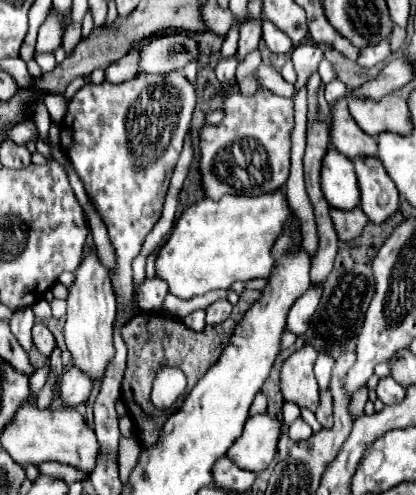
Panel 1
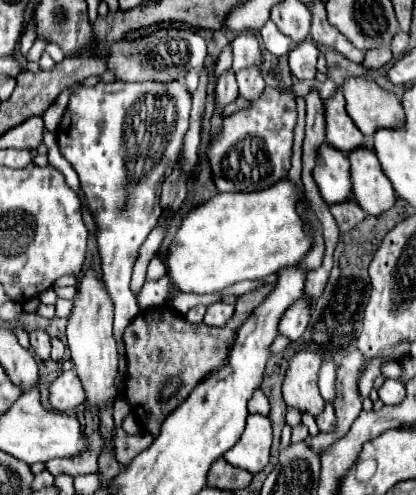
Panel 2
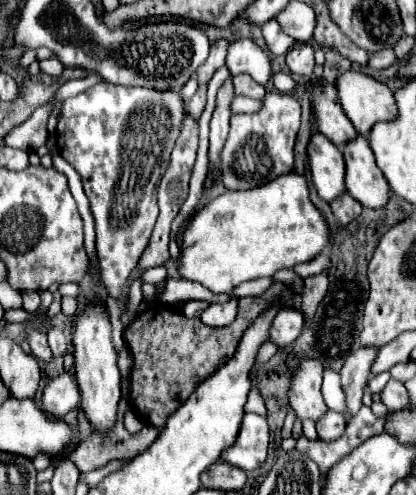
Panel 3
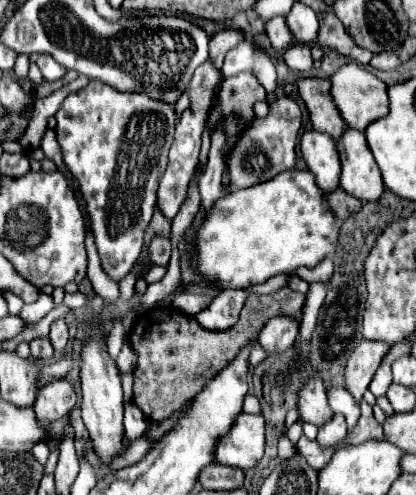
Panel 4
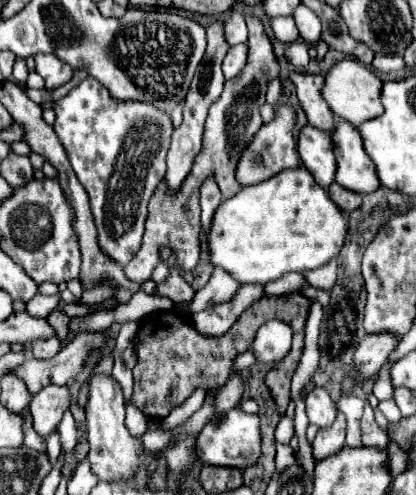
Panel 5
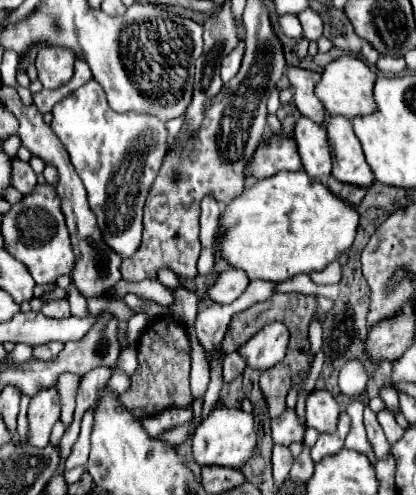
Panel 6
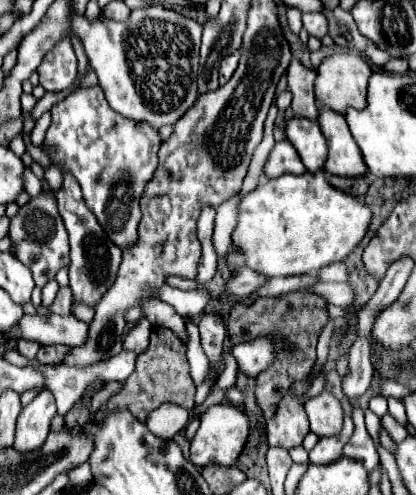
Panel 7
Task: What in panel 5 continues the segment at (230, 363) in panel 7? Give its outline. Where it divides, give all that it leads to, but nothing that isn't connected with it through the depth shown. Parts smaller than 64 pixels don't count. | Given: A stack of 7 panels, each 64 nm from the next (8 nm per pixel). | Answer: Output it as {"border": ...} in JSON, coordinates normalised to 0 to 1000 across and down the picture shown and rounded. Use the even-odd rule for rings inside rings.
{"border":[[[596,707],[596,711],[587,711],[587,715],[577,715],[567,727],[563,727],[563,743],[558,743],[558,752],[567,752],[567,747],[577,747],[577,752],[591,752],[606,735],[615,731],[615,723],[611,723],[611,711],[606,707]]]}

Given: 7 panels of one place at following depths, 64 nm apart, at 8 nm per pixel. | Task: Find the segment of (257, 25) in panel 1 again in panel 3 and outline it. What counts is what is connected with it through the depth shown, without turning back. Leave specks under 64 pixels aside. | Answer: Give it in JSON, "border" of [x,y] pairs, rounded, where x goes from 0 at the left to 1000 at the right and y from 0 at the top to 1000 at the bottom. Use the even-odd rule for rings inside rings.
{"border":[[[606,77],[563,81],[548,93],[543,129],[548,129],[558,154],[591,145],[615,166],[625,166],[635,174],[644,170],[644,162],[654,154],[654,133],[649,133],[649,121],[644,121],[639,105]]]}

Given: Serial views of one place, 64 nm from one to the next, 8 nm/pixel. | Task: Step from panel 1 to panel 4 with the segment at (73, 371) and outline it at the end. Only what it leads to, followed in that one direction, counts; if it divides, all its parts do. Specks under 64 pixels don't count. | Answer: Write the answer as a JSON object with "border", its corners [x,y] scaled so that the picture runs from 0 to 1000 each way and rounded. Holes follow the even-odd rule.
{"border":[[[139,764],[96,784],[82,812],[82,832],[87,840],[96,840],[96,857],[120,861],[120,853],[163,840],[178,816],[183,816],[178,780],[159,764]]]}

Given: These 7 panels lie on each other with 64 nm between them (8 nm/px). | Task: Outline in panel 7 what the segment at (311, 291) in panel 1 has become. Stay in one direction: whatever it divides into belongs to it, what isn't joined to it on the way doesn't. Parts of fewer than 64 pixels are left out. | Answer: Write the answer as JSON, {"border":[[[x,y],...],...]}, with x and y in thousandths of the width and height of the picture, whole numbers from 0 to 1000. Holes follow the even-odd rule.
{"border":[[[644,675],[644,679],[620,679],[587,695],[567,695],[558,703],[558,715],[572,727],[577,752],[596,760],[620,760],[663,723],[659,719],[659,683]]]}

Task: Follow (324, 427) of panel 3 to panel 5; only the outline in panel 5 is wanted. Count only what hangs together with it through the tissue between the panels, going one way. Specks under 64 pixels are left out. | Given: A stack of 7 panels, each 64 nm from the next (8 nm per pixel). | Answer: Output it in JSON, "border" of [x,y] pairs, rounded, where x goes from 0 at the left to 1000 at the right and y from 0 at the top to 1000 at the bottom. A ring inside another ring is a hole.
{"border":[[[813,832],[798,861],[764,869],[760,889],[750,893],[755,925],[779,929],[784,921],[808,917],[827,901],[827,885],[832,885],[832,848],[827,848],[827,836]]]}

